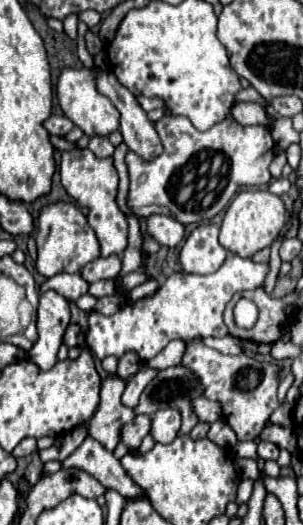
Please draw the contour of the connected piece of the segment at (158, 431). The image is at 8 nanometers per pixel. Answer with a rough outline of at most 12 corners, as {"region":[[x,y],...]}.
{"region":[[174,408],[152,416],[154,442],[170,444],[181,427],[181,414]]}

